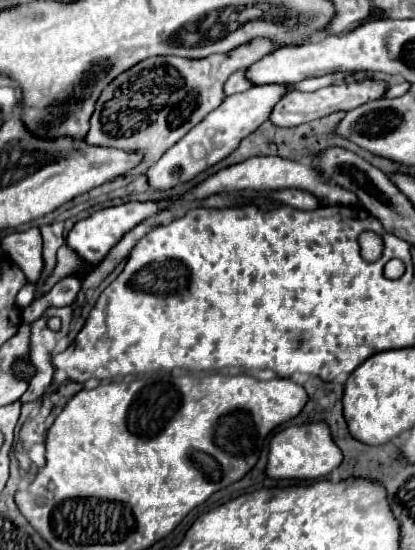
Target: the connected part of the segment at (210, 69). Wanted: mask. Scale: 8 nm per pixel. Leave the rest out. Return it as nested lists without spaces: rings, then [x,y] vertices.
[[[257,40],[239,46],[227,54],[213,54],[205,60],[157,56],[139,62],[125,74],[117,76],[103,90],[101,98],[97,100],[97,108],[91,116],[87,144],[119,148],[129,154],[141,154],[143,162],[157,162],[193,126],[197,126],[209,112],[213,112],[223,102],[225,96],[249,90],[253,84],[245,80],[245,70],[241,68],[251,66],[253,62],[257,62],[257,58],[273,50],[277,50],[273,42]]]

